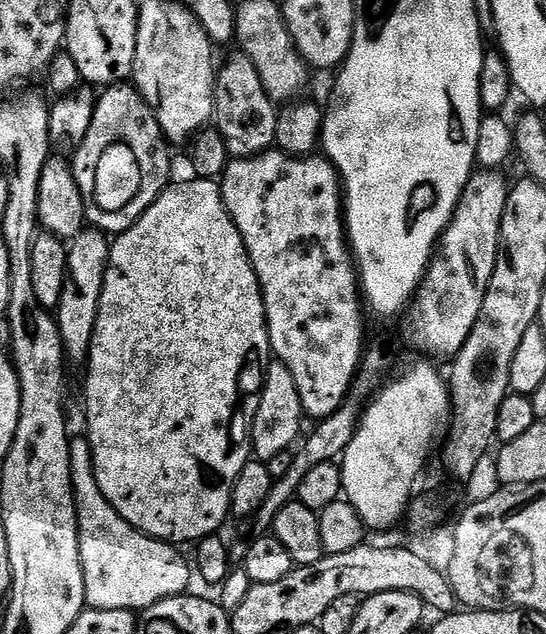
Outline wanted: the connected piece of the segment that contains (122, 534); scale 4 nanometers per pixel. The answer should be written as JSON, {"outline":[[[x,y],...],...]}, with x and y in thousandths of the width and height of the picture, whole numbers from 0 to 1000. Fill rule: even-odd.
{"outline":[[[134,692],[128,699],[128,741],[132,743],[132,776],[139,781],[139,828],[147,838],[147,885],[154,907],[154,945],[167,957],[187,962],[262,962],[297,950],[313,940],[333,940],[346,932],[344,920],[355,912],[353,897],[344,897],[328,863],[299,852],[284,852],[255,839],[231,823],[201,798],[201,792],[179,773],[179,754],[172,754],[168,705],[159,692]]]}

